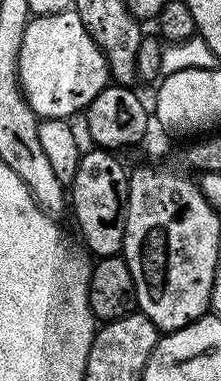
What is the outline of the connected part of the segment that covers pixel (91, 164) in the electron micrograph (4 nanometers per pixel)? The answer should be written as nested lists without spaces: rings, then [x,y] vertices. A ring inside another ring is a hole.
[[[91,148],[77,166],[77,176],[69,184],[69,210],[83,233],[83,242],[92,255],[109,258],[123,248],[127,201],[129,200],[129,170],[106,148]]]

